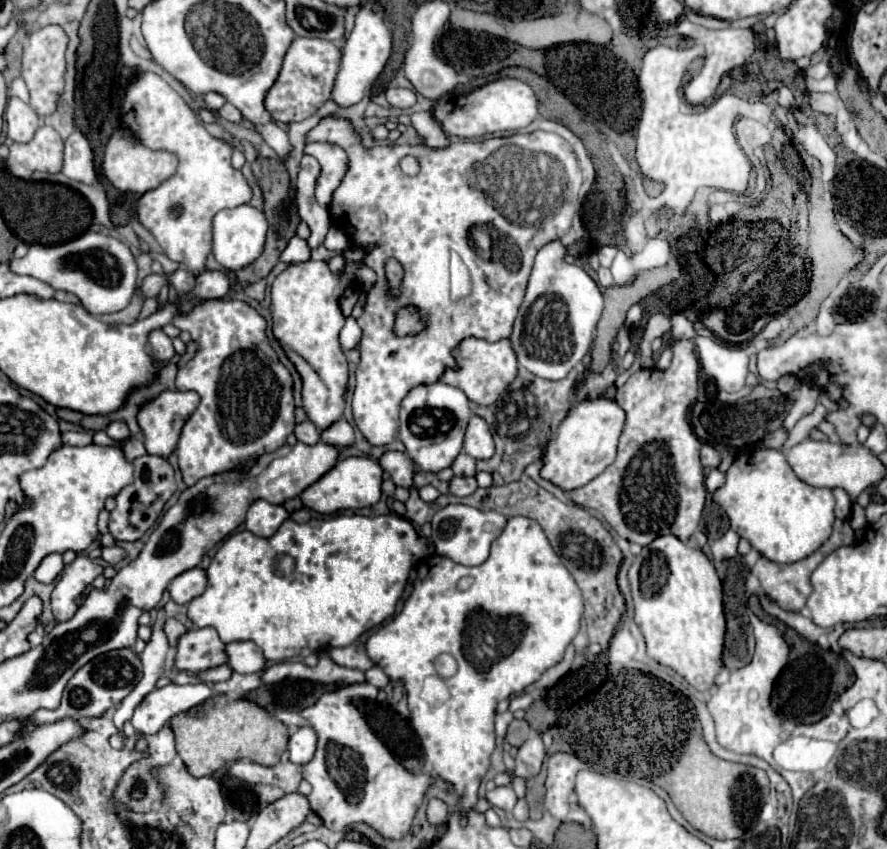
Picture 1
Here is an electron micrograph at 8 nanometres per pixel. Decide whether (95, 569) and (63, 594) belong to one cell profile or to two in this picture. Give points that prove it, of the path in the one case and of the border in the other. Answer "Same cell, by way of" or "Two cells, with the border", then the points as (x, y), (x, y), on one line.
Same cell, by way of (67, 586)

